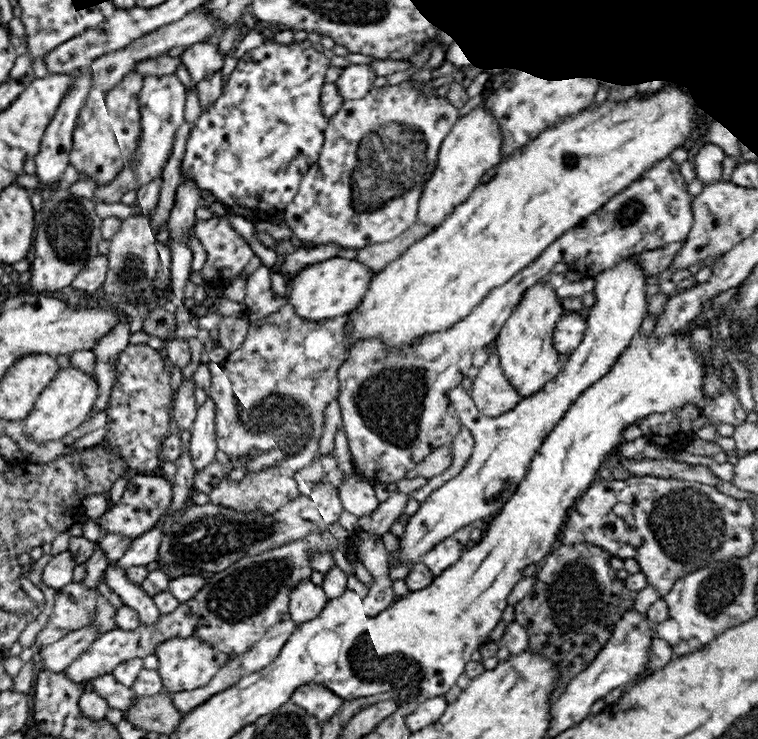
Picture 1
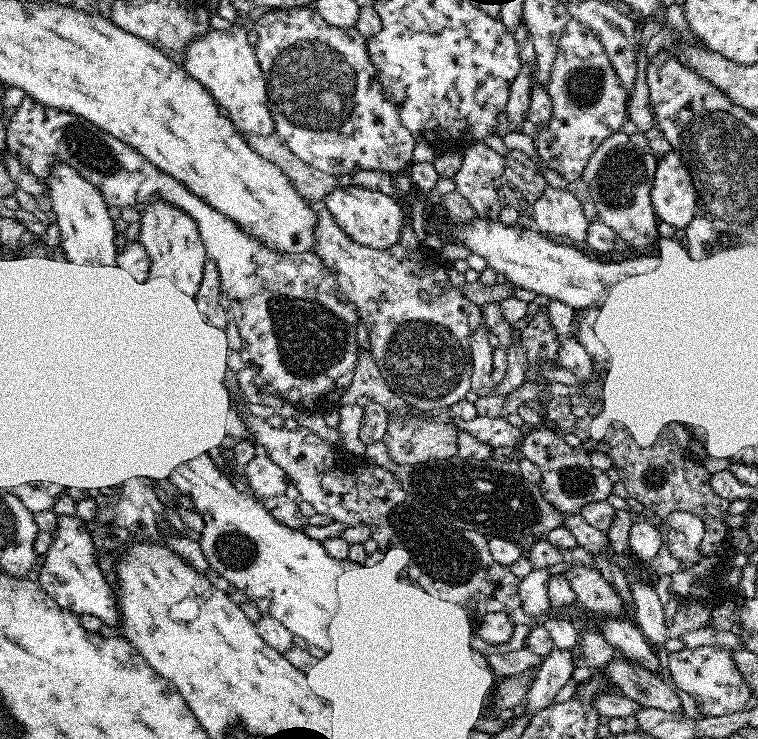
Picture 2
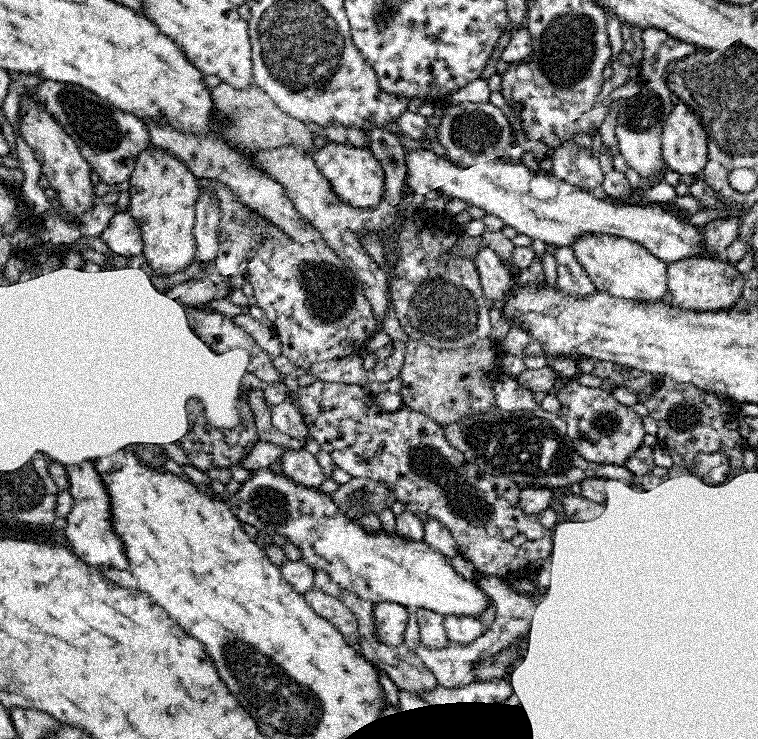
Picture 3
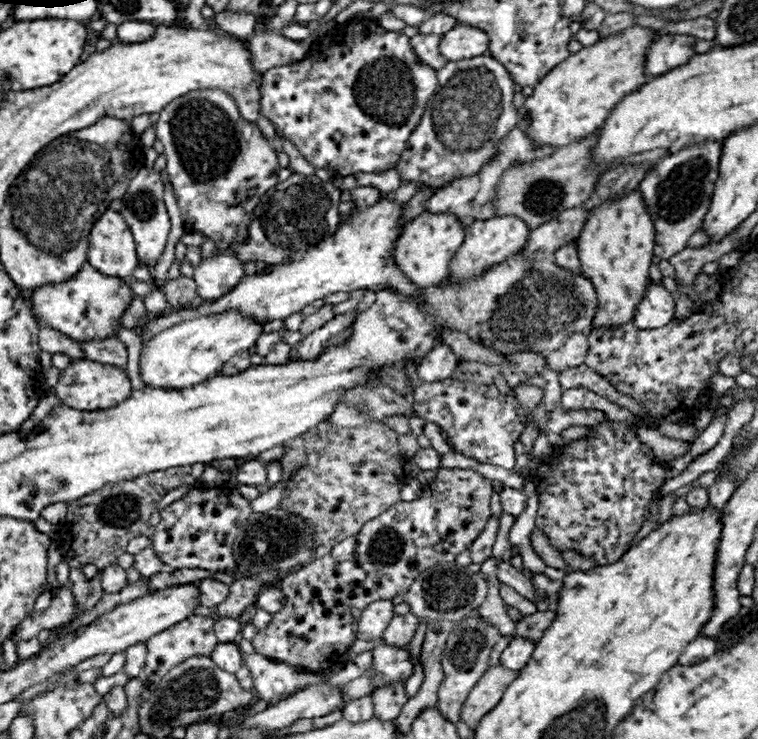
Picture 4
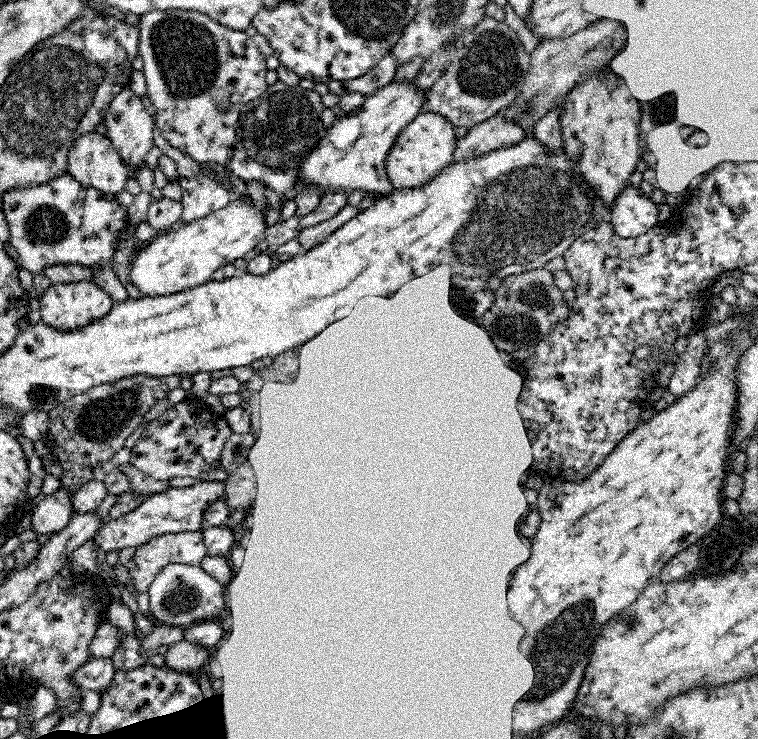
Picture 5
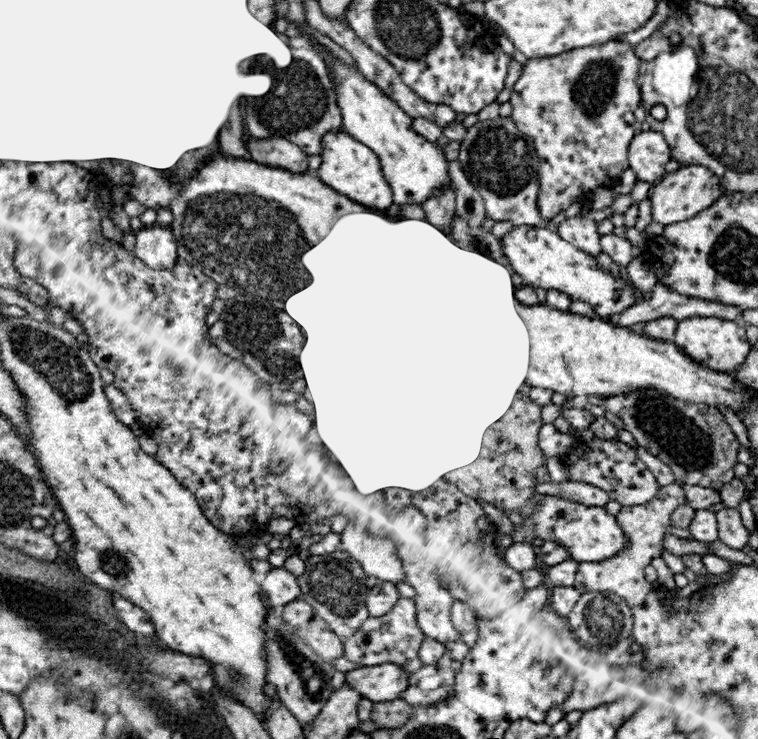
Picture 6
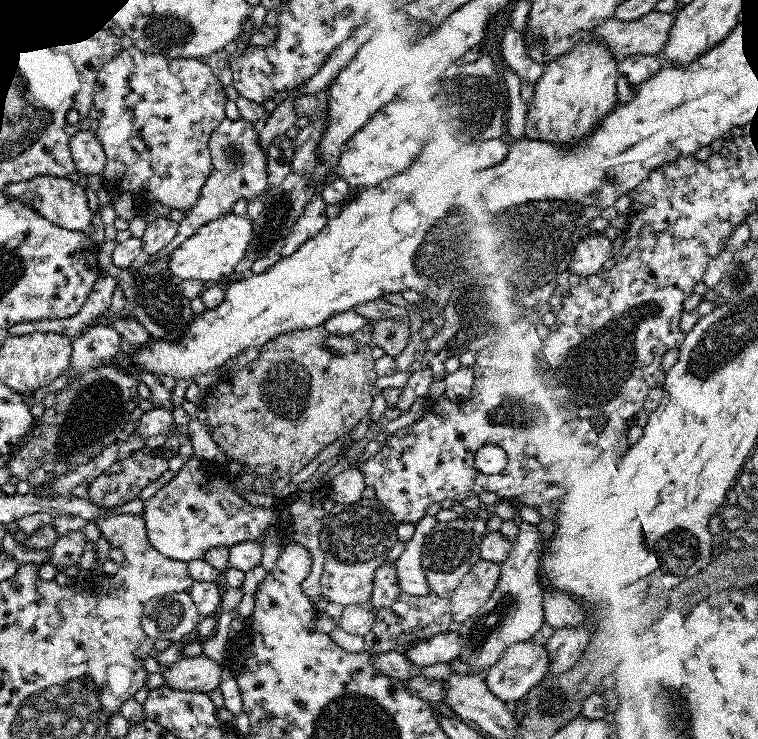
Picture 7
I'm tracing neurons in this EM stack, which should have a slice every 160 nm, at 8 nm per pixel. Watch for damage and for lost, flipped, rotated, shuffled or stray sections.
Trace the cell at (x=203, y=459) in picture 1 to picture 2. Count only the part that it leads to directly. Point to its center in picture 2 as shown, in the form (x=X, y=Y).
(x=480, y=350)

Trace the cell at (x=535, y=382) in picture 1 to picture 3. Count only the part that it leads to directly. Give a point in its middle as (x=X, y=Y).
(x=164, y=191)

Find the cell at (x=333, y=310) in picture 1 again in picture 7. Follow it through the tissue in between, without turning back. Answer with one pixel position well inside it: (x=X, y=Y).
(x=387, y=144)

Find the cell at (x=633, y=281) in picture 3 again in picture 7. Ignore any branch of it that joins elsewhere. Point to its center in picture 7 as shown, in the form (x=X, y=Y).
(x=212, y=254)

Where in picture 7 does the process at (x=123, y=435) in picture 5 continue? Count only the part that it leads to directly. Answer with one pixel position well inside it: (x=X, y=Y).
(x=90, y=414)

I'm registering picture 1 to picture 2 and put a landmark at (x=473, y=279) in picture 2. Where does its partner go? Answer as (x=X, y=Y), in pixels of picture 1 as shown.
(x=229, y=347)

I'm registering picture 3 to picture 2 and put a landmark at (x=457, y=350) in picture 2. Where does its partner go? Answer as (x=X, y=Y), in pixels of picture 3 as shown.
(x=475, y=298)

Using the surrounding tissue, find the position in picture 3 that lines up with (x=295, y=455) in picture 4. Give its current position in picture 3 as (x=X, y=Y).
(x=509, y=361)

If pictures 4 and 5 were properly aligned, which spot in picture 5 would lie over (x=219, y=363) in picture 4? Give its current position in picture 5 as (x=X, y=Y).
(x=204, y=275)

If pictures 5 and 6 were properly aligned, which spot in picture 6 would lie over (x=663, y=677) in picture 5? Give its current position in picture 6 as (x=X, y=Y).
(x=136, y=717)

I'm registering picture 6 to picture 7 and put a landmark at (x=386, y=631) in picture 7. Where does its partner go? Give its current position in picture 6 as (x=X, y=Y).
(x=395, y=658)

